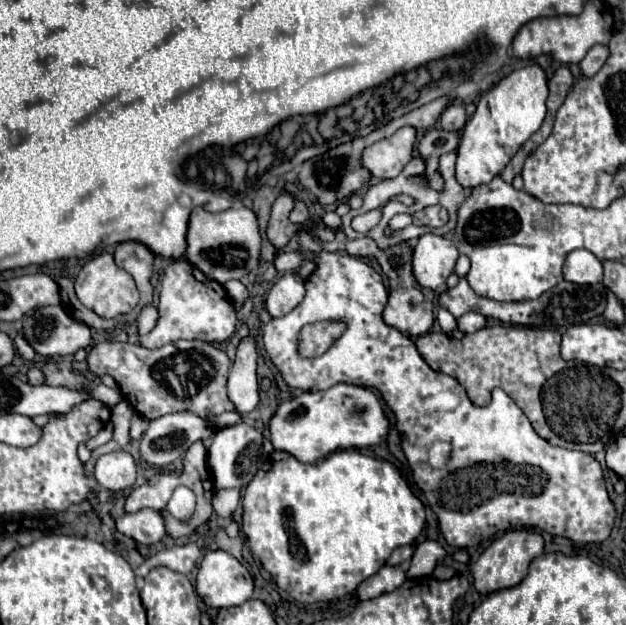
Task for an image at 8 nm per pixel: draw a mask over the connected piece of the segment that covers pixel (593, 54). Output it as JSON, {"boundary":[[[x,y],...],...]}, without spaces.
{"boundary":[[[595,45],[595,47],[591,47],[591,49],[587,51],[587,55],[583,57],[583,61],[579,63],[583,75],[585,75],[585,77],[595,75],[595,73],[603,67],[603,63],[605,63],[607,57],[609,57],[609,47],[607,47],[607,45]]]}

